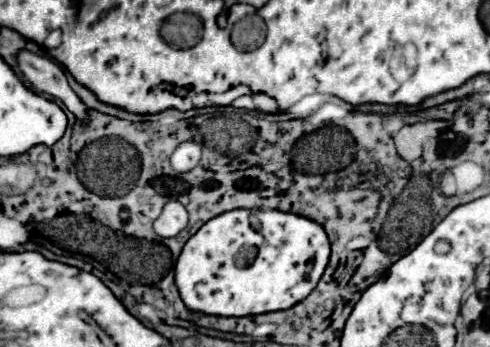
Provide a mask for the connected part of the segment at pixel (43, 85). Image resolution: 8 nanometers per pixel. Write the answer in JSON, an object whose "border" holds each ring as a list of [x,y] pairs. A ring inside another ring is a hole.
{"border":[[[20,49],[16,53],[16,65],[20,73],[30,81],[30,85],[40,91],[48,93],[52,97],[58,97],[64,101],[64,105],[82,121],[86,121],[86,111],[88,107],[78,99],[78,95],[70,89],[68,79],[60,65],[56,65],[52,59],[36,55],[28,49]]]}

